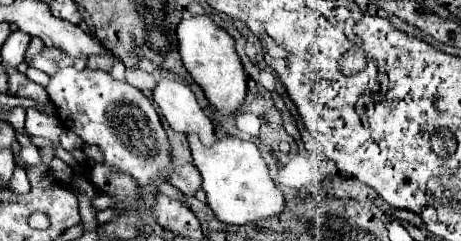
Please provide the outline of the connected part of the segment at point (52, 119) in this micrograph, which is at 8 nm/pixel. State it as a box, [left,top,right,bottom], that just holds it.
[26,110,62,148]

